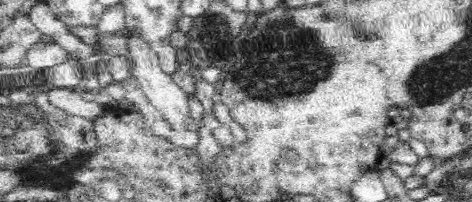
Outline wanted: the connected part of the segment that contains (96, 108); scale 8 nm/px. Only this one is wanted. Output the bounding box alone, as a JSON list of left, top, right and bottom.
[47,88,106,120]

